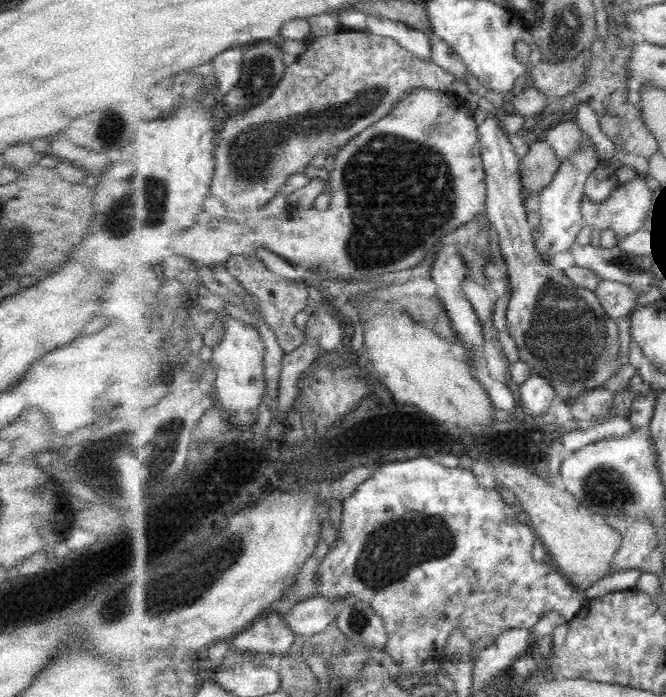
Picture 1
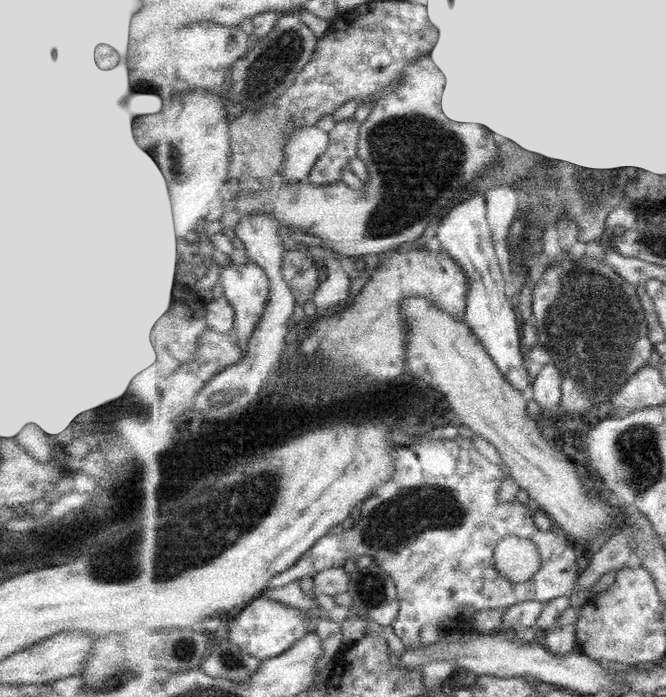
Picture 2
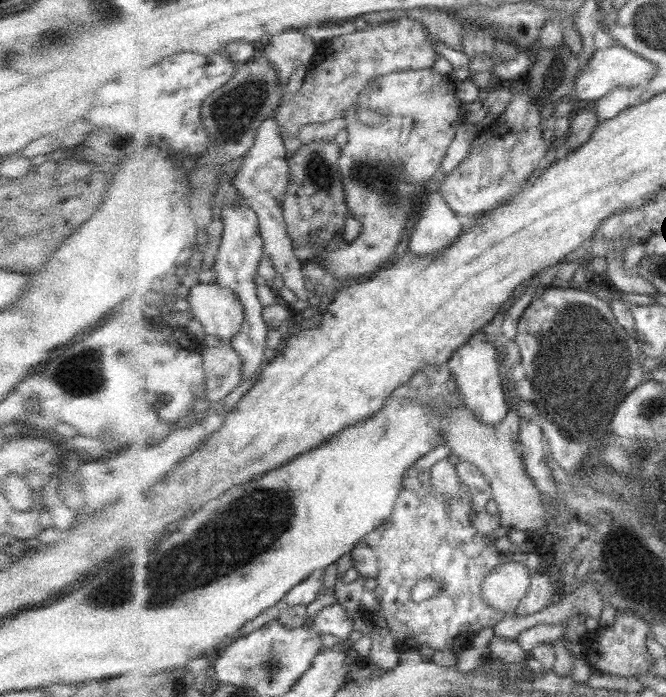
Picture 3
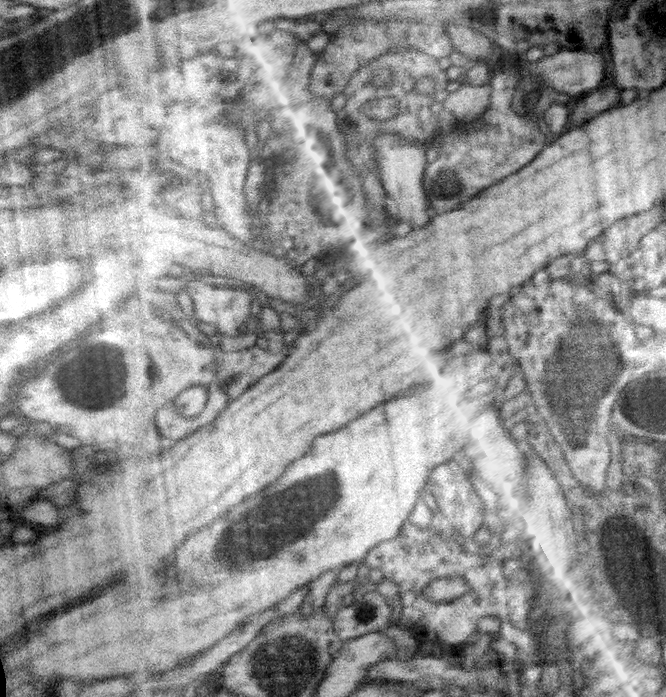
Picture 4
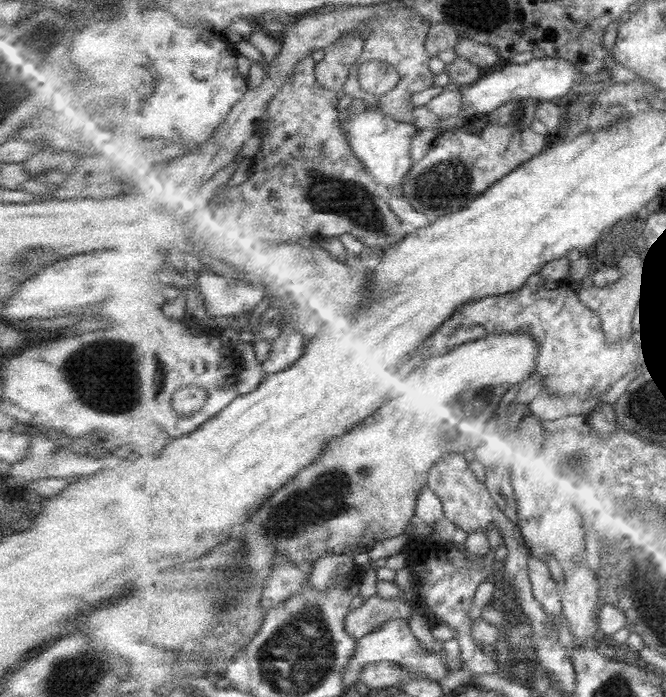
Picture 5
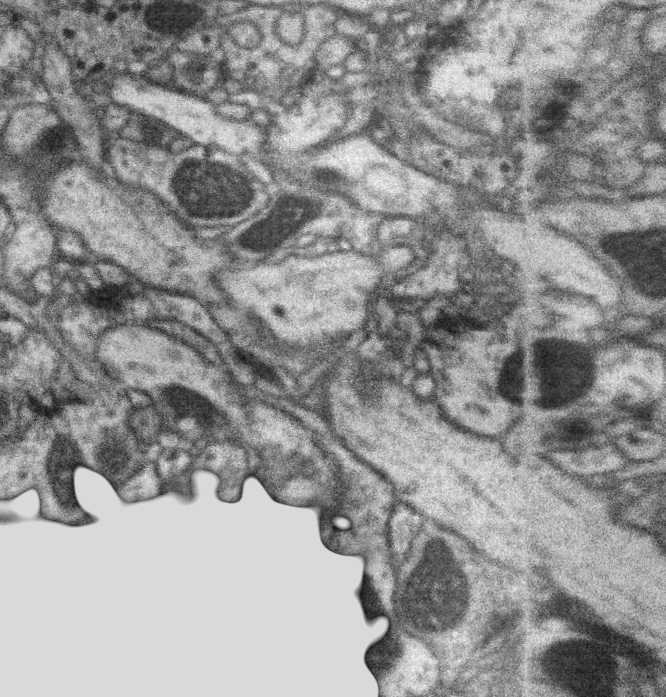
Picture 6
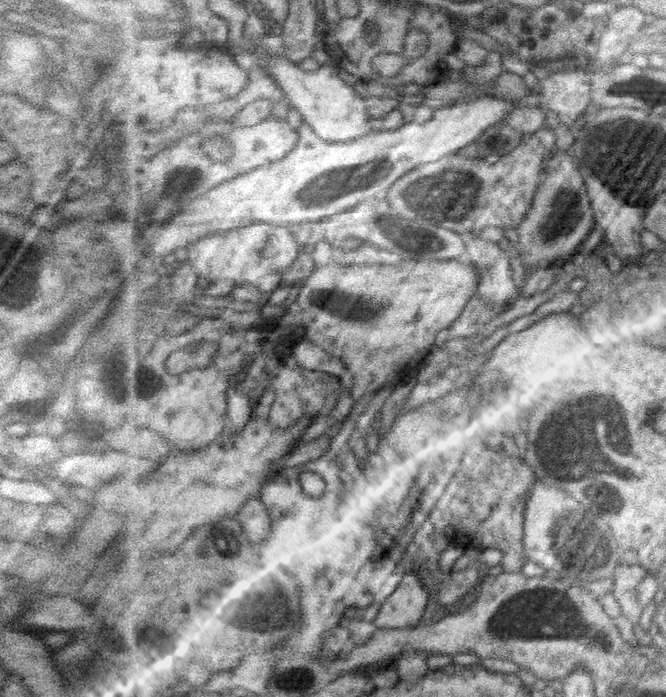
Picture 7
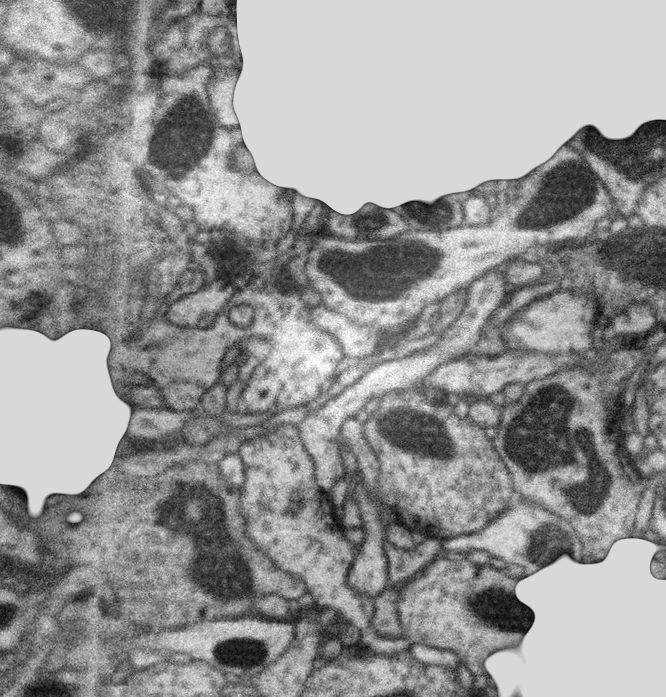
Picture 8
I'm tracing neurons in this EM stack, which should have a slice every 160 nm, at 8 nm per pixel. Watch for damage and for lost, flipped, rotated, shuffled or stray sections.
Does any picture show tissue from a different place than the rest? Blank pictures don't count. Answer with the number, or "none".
none

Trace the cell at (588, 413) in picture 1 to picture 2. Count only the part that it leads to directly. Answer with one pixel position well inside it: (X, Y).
(647, 389)

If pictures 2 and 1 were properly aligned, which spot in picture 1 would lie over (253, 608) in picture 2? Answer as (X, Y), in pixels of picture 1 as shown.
(246, 644)

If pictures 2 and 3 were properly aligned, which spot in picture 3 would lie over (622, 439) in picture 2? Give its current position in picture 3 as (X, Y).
(608, 461)

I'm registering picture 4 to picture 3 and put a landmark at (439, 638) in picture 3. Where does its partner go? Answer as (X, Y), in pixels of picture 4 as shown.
(443, 645)

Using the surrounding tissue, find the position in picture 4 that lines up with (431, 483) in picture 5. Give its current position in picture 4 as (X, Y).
(427, 484)

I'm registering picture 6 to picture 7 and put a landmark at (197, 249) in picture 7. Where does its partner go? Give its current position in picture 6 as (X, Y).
(460, 244)

